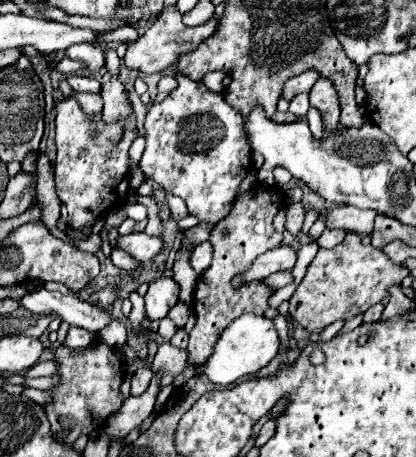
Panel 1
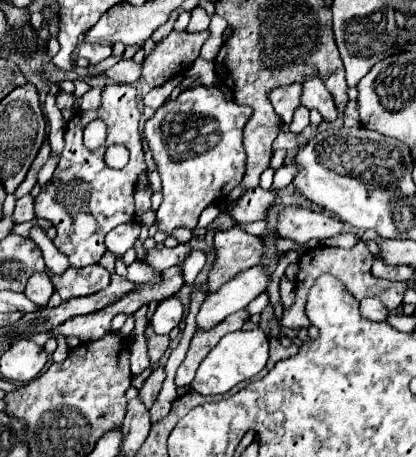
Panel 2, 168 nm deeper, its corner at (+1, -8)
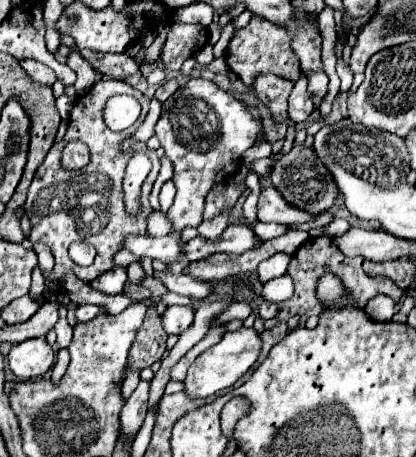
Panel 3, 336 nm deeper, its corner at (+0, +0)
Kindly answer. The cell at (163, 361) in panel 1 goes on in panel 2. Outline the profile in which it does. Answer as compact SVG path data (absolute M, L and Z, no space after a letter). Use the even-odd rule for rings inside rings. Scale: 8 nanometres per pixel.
M157 366L153 368L151 376L145 380L145 386L139 390L139 396L141 400L151 408L153 402L157 400L159 392L161 392L161 386L163 386L163 380L165 380L165 368L163 366Z

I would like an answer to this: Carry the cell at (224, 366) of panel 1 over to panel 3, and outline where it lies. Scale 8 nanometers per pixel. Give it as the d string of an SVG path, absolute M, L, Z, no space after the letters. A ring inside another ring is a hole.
M240 328L236 332L224 334L216 346L202 352L194 360L194 364L188 368L188 374L184 380L184 392L188 394L188 398L198 400L198 398L208 398L224 388L234 386L234 382L240 380L248 372L248 368L256 362L260 354L260 346L262 346L262 340L254 332L254 328Z

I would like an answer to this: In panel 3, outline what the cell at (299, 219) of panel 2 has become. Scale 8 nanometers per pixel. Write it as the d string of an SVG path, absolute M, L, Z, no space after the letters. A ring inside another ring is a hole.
M264 186L256 206L258 222L276 222L276 224L296 224L310 222L316 216L308 216L308 212L300 208L292 208L272 186Z

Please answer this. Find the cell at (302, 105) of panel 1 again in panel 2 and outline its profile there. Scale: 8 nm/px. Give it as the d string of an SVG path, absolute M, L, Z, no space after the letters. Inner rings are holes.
M299 106L299 108L295 110L293 122L289 124L289 130L295 132L295 134L299 134L299 132L303 132L307 126L309 126L309 110L307 110L305 106Z

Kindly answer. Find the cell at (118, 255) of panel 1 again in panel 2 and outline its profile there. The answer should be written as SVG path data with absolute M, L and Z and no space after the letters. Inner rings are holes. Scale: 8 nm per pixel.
M133 262L127 266L127 280L133 284L143 284L143 282L157 282L159 280L159 272L151 270L147 264L143 262Z

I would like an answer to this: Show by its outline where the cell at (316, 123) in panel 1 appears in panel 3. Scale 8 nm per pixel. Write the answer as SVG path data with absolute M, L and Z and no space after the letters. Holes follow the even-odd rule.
M310 72L308 74L308 90L310 90L312 102L316 104L316 108L320 106L322 96L326 94L326 88L328 88L328 76L324 72Z

